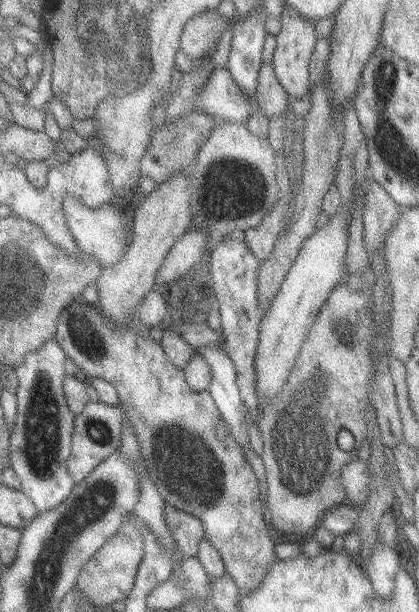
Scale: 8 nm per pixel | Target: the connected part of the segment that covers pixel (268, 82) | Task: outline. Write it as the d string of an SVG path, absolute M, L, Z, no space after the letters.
M262 63L259 67L253 93L262 114L273 117L286 113L288 95L276 81L270 64Z

